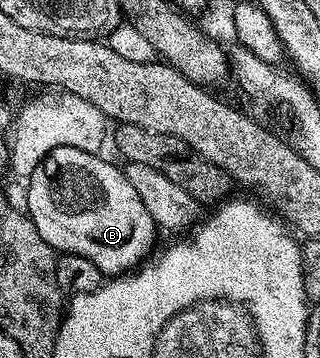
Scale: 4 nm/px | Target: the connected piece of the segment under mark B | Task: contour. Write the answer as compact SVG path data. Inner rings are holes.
M58 146L43 153L41 160L44 161L27 177L29 208L26 215L32 219L42 239L57 253L90 258L105 277L119 278L133 271L153 251L158 225L142 204L138 191L127 180L125 169L115 168L110 161L96 155L100 154L74 146Z

